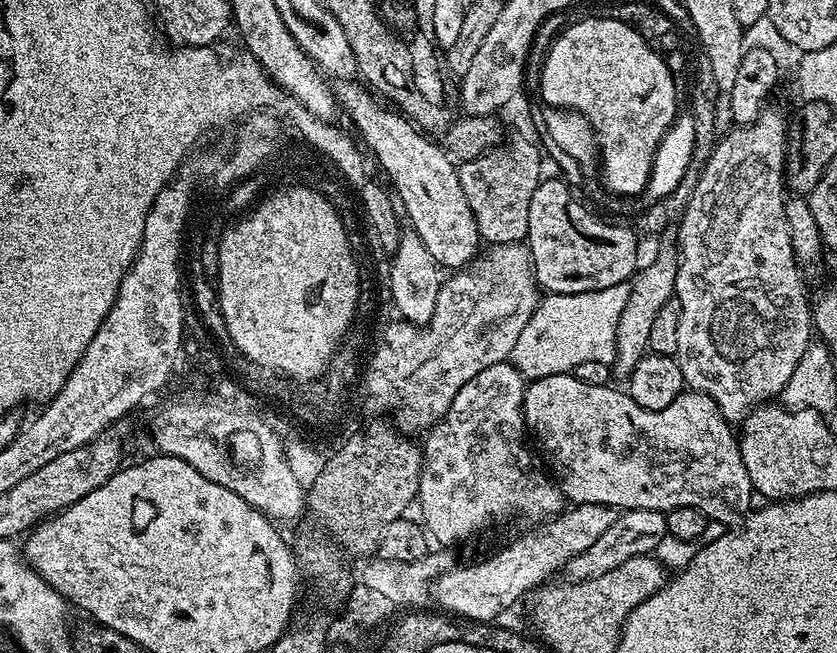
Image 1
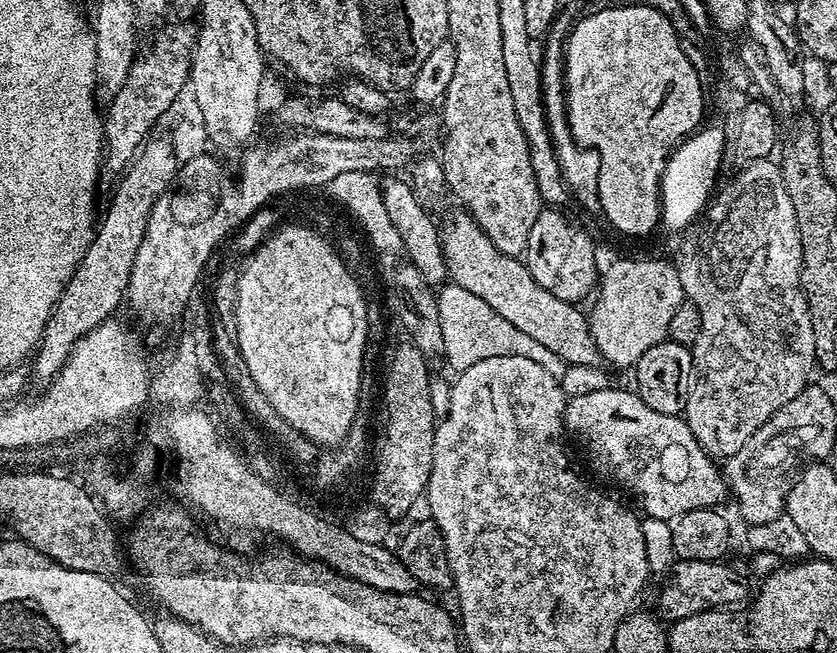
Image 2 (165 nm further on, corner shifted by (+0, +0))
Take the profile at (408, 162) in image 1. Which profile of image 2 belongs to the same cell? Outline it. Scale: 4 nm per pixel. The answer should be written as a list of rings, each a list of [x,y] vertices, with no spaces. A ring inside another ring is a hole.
[[[463,210],[457,212],[456,220],[448,220],[440,228],[440,246],[444,252],[448,280],[465,290],[470,290],[472,294],[478,295],[502,318],[513,323],[518,330],[523,334],[528,334],[539,345],[546,346],[548,350],[553,351],[567,365],[596,364],[601,359],[601,354],[596,349],[592,332],[588,328],[589,317],[585,313],[583,316],[577,305],[566,302],[562,298],[554,298],[554,294],[550,294],[550,290],[542,290],[542,286],[538,286],[538,282],[534,282],[528,265],[524,263],[523,259],[502,254],[498,250],[498,246],[494,246],[494,242],[490,242],[490,238],[486,238],[486,234],[480,229],[478,222],[474,222],[472,216]]]

